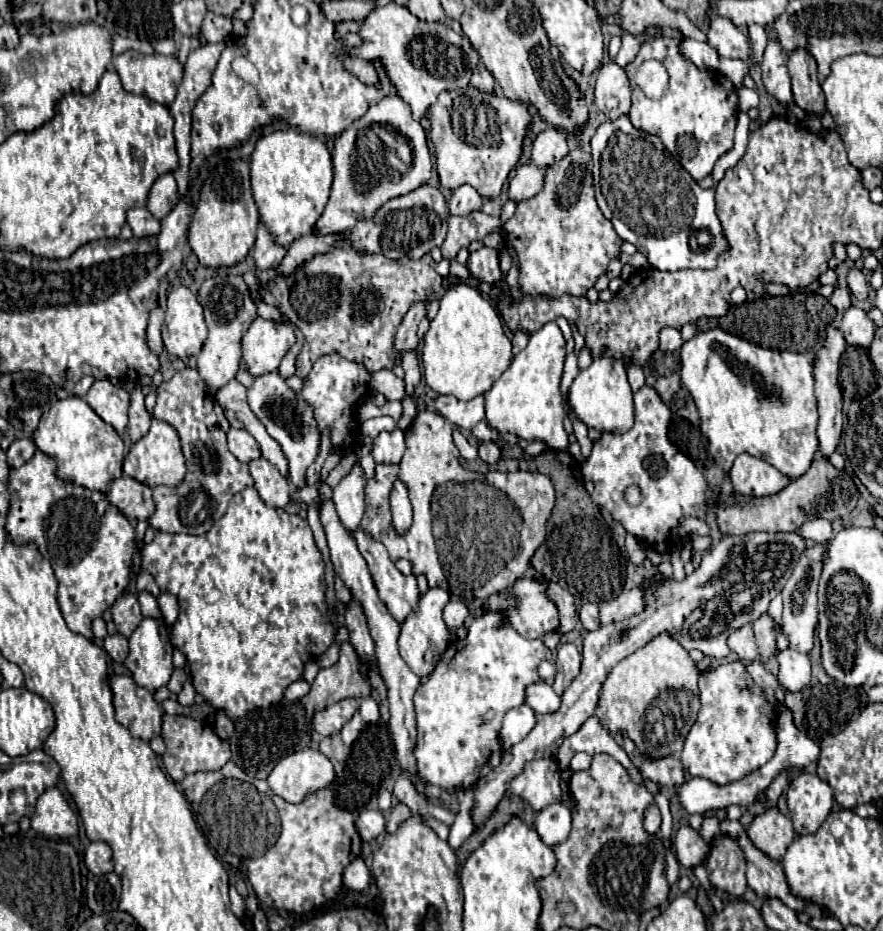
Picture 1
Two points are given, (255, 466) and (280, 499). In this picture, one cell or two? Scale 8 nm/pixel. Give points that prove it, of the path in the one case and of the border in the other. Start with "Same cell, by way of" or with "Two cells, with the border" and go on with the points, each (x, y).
Same cell, by way of (267, 490)

